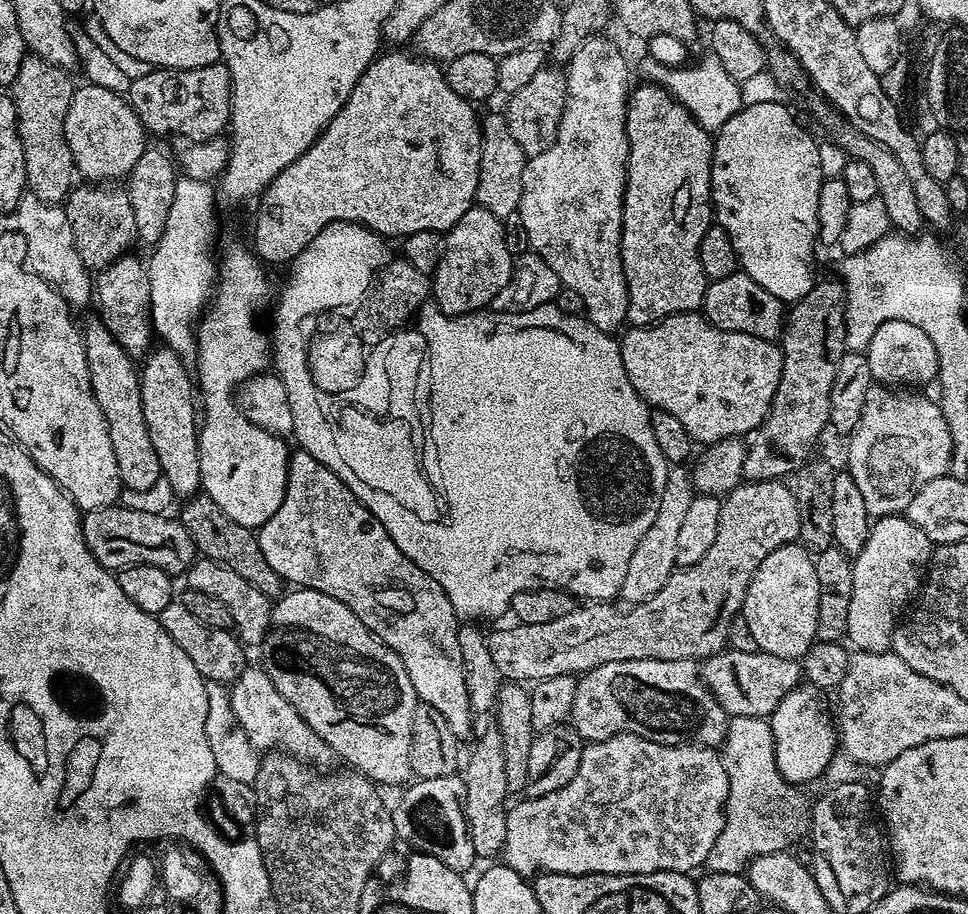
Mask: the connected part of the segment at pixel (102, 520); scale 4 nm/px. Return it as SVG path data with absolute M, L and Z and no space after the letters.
M115 504L98 511L88 511L81 517L83 540L102 567L117 572L130 565L152 565L166 570L171 576L183 575L194 563L196 551L193 539L175 517L139 513Z

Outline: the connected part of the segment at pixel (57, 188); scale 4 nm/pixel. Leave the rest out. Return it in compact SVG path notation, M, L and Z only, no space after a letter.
M28 54L18 66L18 74L10 86L18 122L18 138L22 138L22 154L26 154L27 191L48 204L60 204L67 200L68 193L74 187L72 176L76 163L70 154L64 129L66 110L70 110L70 98L74 91L74 83L68 76L71 75L57 64Z

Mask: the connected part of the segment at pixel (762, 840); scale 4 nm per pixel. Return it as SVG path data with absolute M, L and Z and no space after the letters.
M733 716L728 721L728 733L726 734L726 738L724 739L724 743L722 745L722 755L724 758L724 765L726 766L726 778L728 779L728 797L726 798L726 806L724 807L724 825L722 826L722 834L718 834L718 842L714 842L714 847L711 848L710 854L708 855L708 863L706 865L707 871L710 872L717 872L718 874L741 874L745 871L747 864L751 862L754 858L758 856L765 856L766 854L774 854L775 852L787 852L793 846L792 843L795 842L796 839L799 838L800 835L805 835L806 829L809 827L810 824L810 800L807 800L806 797L803 796L801 789L797 787L795 784L789 784L786 778L782 778L782 774L778 770L778 762L774 758L774 734L772 733L772 725L769 723L767 719L763 716Z

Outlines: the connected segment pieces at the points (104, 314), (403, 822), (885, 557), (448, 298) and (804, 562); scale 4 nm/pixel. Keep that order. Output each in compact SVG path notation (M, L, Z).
M136 254L119 256L110 267L99 269L94 276L94 304L100 307L98 319L128 356L148 355L154 344L154 320L150 315L150 278L143 259L139 260Z
M459 775L417 779L409 783L403 792L404 797L392 808L397 837L405 840L409 849L438 858L442 866L450 866L450 870L461 874L467 873L467 868L477 863L478 857L474 842L470 842L470 830L464 813L463 779Z
M904 514L882 516L873 519L871 525L866 546L852 560L854 594L850 594L847 639L856 650L887 652L908 595L919 593L922 587L934 545Z
M479 206L466 210L466 214L462 214L462 218L458 218L458 222L454 222L454 226L449 228L444 236L444 253L431 277L437 306L448 316L465 316L471 312L487 309L498 294L498 290L502 290L502 286L510 282L513 263L514 253L506 246L503 219Z
M797 542L772 551L762 566L754 570L742 609L757 649L778 658L800 660L804 657L806 650L817 641L819 593L816 562L809 549Z

